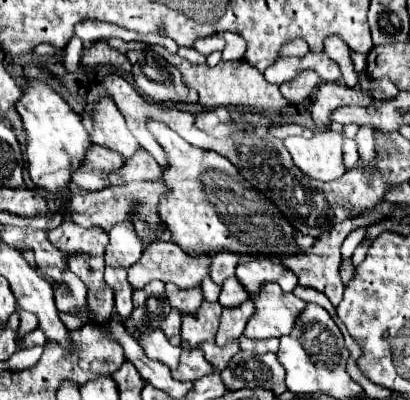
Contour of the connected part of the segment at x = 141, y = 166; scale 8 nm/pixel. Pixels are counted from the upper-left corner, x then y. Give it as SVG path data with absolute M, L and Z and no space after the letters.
M142 147L124 161L124 165L118 169L120 177L124 181L158 181L160 179L160 165L156 159L144 151Z

